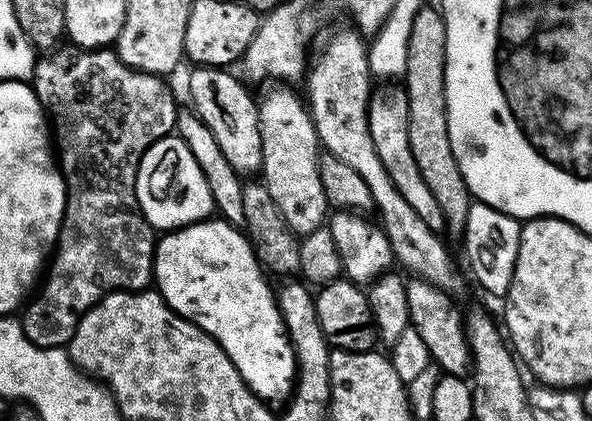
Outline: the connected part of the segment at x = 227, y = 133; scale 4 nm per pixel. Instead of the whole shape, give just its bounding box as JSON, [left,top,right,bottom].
[188,67,264,174]

